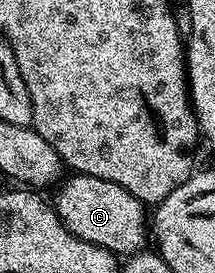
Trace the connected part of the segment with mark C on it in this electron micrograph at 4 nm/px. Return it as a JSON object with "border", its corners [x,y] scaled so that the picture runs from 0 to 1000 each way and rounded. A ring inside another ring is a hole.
{"border":[[[335,634],[312,648],[270,670],[274,700],[247,722],[247,751],[284,821],[302,821],[340,864],[488,908],[540,938],[642,930],[679,905],[665,901],[679,886],[688,897],[693,769],[670,740],[619,718],[619,703],[581,703],[563,674],[451,645]]]}

